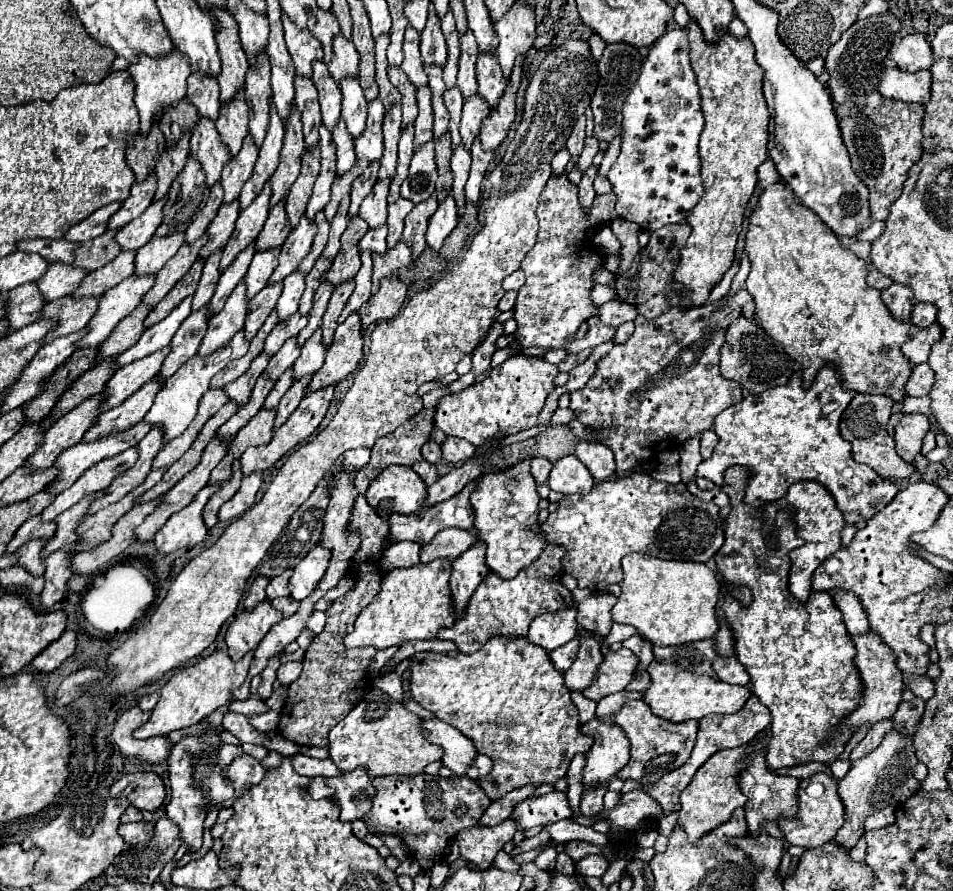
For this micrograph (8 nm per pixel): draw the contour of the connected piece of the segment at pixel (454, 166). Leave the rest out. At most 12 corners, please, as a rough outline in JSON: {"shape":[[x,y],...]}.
{"shape":[[459,145],[453,149],[453,197],[457,211],[465,209],[465,183],[471,153]]}

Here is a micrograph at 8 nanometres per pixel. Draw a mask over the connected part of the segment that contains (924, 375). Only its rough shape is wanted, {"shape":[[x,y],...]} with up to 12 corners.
{"shape":[[927,363],[915,365],[905,385],[907,395],[923,397],[933,383]]}

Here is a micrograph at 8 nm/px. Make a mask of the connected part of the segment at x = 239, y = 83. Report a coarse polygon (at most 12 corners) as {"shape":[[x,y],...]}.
{"shape":[[217,13],[221,101],[245,85],[247,55],[237,21]]}

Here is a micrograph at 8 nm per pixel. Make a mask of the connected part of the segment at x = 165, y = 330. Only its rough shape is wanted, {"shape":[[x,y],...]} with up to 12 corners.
{"shape":[[185,297],[163,321],[145,329],[115,367],[167,347],[179,325],[191,315]]}

